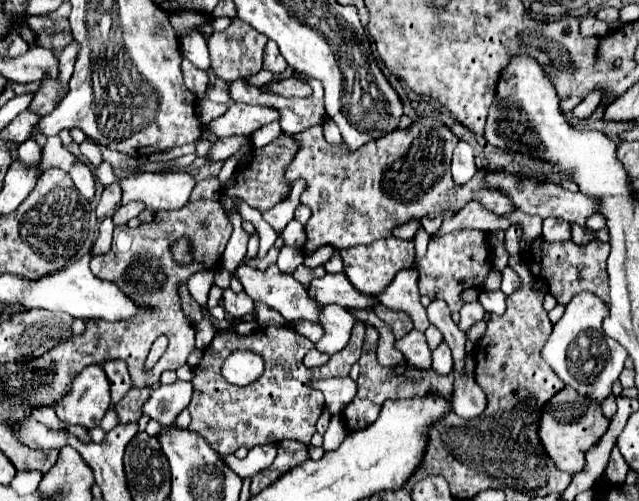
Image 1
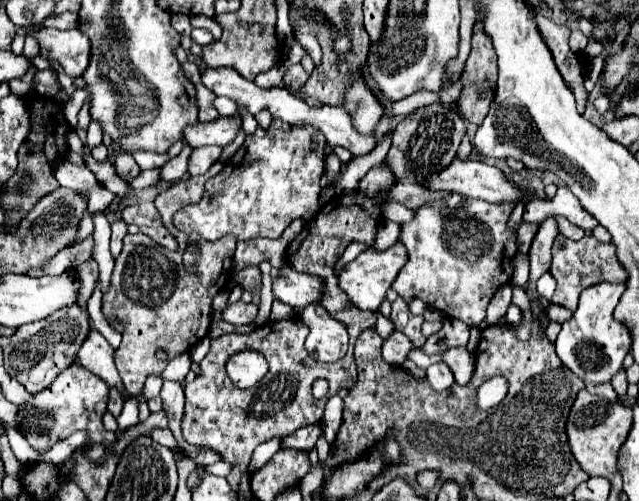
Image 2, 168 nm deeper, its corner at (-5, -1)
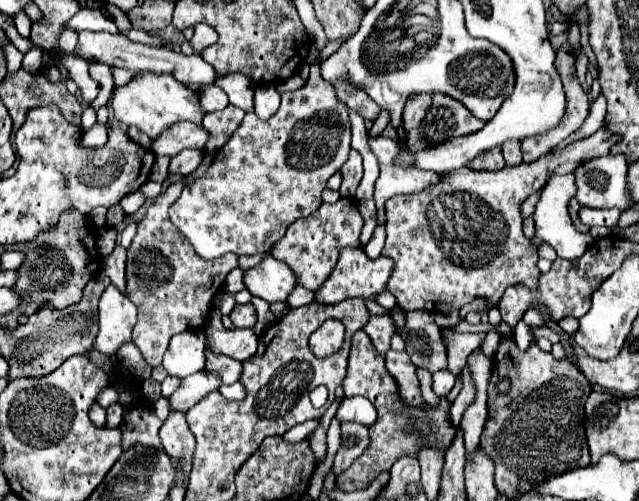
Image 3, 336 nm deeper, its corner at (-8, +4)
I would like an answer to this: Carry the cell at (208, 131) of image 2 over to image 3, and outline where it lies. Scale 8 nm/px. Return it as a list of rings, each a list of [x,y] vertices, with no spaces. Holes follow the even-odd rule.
[[[178,122],[170,126],[158,140],[152,142],[152,150],[158,156],[176,156],[186,148],[204,148],[210,138],[210,132],[204,126]]]

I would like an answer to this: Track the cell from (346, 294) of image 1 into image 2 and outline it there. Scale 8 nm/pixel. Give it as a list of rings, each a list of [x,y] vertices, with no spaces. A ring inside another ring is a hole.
[[[281,267],[279,279],[273,279],[273,297],[291,307],[305,307],[317,303],[323,295],[323,281],[319,277]]]

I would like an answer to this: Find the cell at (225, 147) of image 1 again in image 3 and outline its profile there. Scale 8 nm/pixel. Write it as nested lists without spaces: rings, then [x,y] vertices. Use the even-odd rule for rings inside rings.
[[[198,148],[182,150],[178,156],[172,158],[172,162],[170,162],[170,172],[172,172],[172,174],[188,176],[188,174],[192,174],[192,172],[200,166],[202,158],[204,158],[204,152],[198,150]]]

